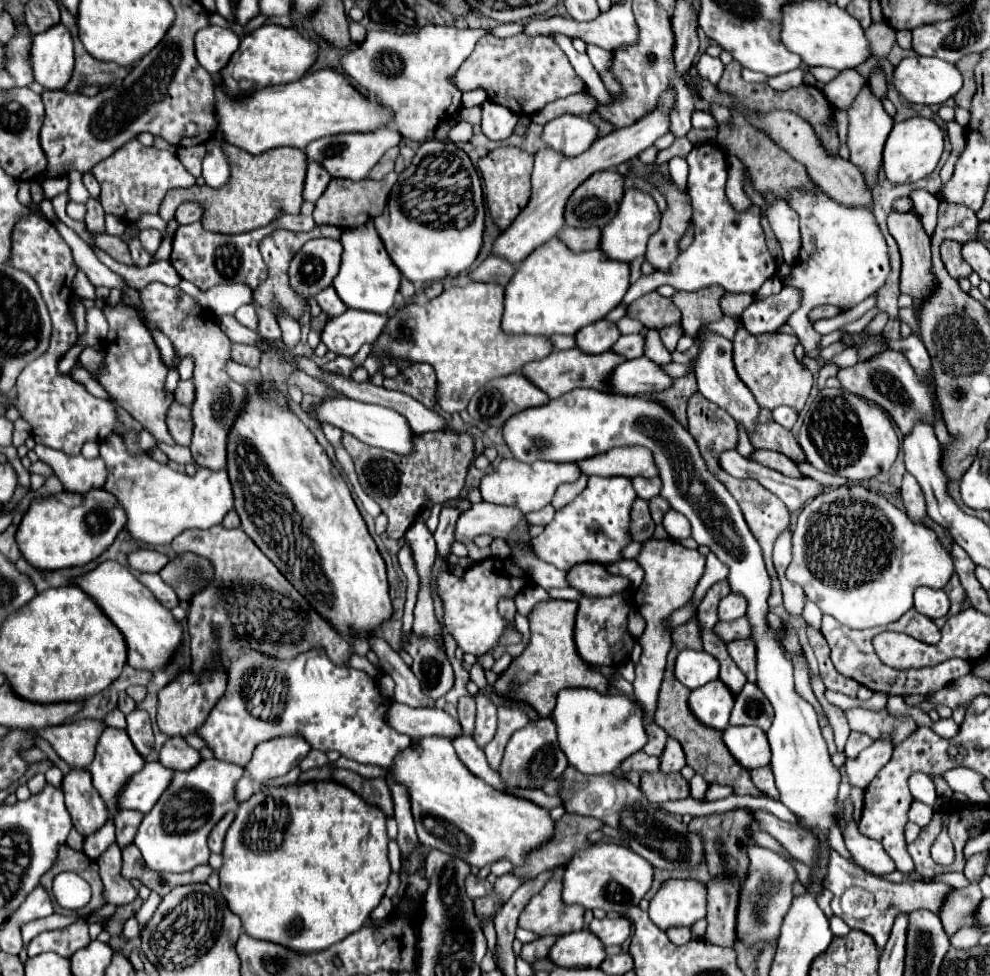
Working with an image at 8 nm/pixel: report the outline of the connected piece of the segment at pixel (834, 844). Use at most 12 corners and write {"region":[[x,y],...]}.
{"region":[[834,826],[828,832],[830,846],[855,863],[845,847],[841,831]]}

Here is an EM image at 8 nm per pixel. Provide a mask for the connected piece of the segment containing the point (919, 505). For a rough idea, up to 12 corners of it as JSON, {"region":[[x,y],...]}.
{"region":[[905,473],[901,495],[913,521],[925,517],[925,495],[911,473]]}

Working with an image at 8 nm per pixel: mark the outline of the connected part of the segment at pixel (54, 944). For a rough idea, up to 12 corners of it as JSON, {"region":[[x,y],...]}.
{"region":[[87,919],[45,931],[29,943],[29,957],[53,951],[71,957],[89,945]]}

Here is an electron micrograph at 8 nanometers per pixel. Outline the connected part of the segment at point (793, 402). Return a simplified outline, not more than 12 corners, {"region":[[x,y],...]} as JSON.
{"region":[[725,293],[737,321],[735,371],[761,407],[801,411],[811,371],[781,332],[747,333],[741,313],[753,295]]}

